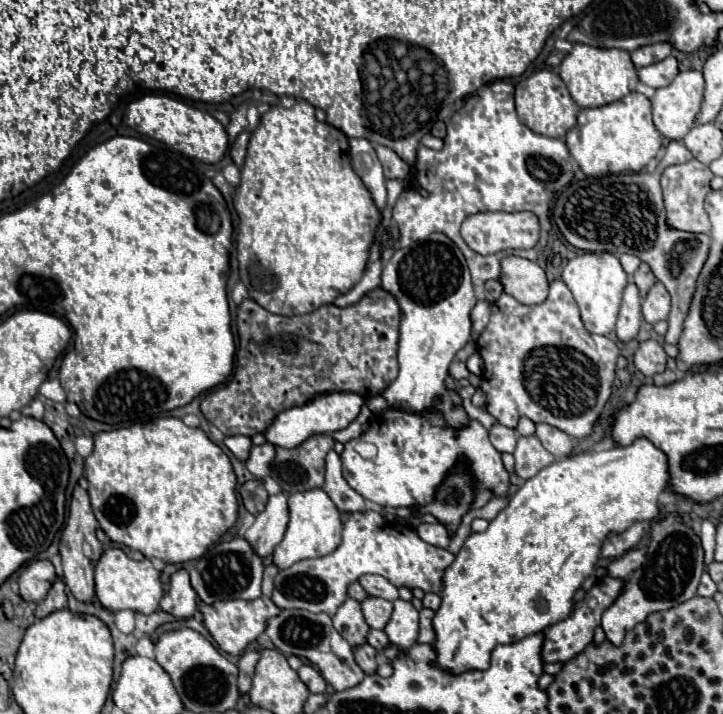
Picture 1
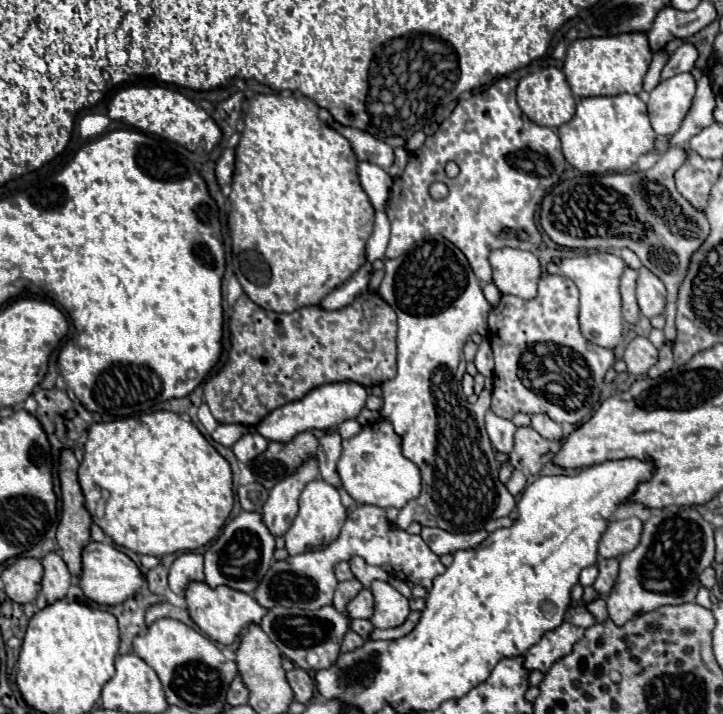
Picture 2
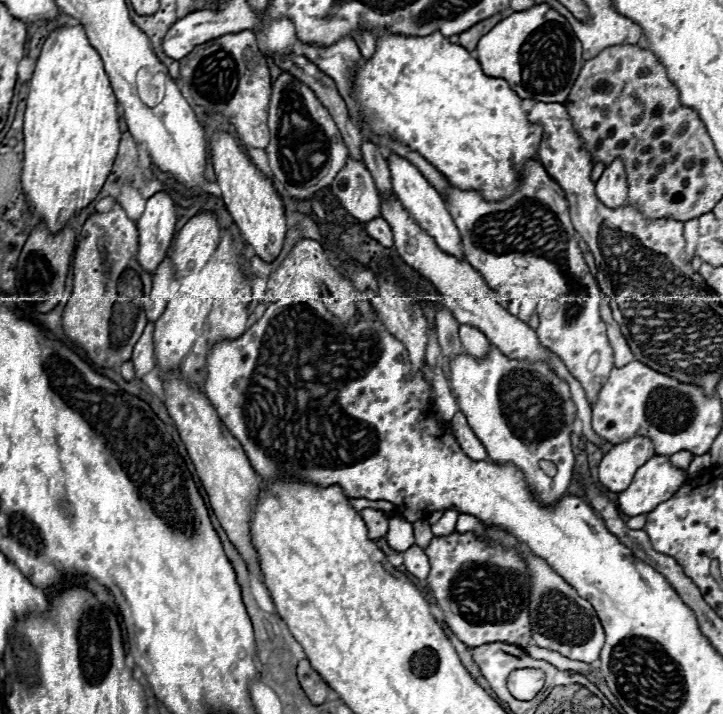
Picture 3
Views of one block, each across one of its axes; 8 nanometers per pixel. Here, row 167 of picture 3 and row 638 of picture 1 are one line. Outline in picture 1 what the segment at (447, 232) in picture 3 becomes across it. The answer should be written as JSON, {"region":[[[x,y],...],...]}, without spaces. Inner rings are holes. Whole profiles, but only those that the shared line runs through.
{"region":[[[394,600],[394,612],[384,628],[390,642],[400,648],[410,648],[418,636],[418,610],[406,600]]]}

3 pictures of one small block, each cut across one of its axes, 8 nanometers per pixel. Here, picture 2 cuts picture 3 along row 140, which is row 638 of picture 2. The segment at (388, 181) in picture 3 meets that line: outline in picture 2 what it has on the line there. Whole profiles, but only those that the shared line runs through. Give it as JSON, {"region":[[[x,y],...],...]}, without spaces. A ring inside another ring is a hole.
{"region":[[[352,620],[352,622],[350,622],[350,628],[352,628],[356,634],[360,634],[364,640],[368,640],[368,638],[370,638],[370,632],[374,630],[374,626],[372,626],[370,620]]]}

